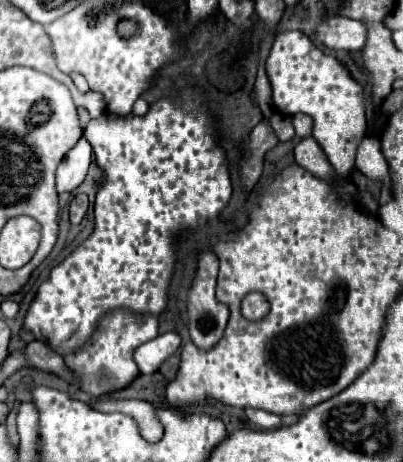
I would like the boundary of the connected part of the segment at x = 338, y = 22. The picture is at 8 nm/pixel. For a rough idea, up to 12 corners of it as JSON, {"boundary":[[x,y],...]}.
{"boundary":[[325,18],[317,40],[331,50],[361,50],[367,26]]}

